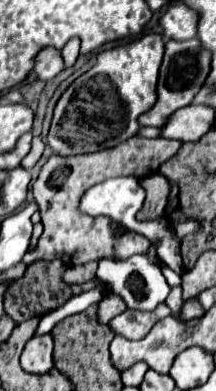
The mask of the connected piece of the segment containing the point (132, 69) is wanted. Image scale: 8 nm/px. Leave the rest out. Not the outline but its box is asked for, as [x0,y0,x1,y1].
[49,34,163,154]

